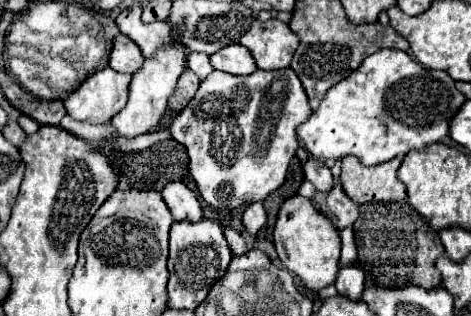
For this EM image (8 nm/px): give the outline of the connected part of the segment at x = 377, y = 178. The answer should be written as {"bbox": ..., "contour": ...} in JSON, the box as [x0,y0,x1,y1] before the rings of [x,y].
{"bbox":[340,156,407,204],"contour":[[[344,156],[340,182],[346,196],[356,204],[404,200],[407,197],[406,186],[396,178],[400,162],[400,158],[394,158],[368,168],[358,158]]]}

